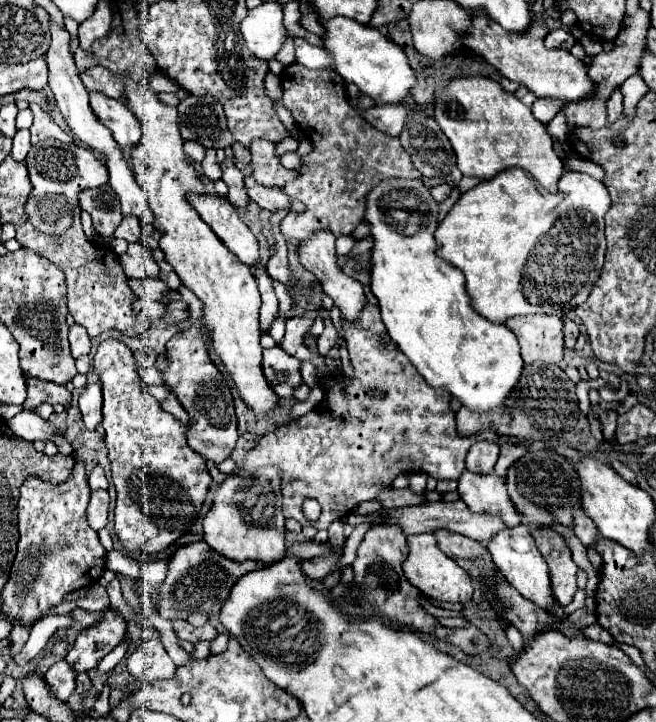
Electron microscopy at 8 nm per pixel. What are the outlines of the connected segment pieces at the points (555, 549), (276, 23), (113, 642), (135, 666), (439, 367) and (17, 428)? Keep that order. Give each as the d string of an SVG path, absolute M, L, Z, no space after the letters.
M533 529L533 539L537 543L539 553L543 555L543 559L549 565L549 575L551 575L551 591L553 591L553 599L565 607L571 603L575 591L577 591L577 583L575 583L575 575L577 575L577 565L571 559L571 551L565 545L563 537L553 533L551 529Z
M273 1L261 3L259 7L247 11L239 29L253 55L265 61L273 59L287 39L287 31L283 27L283 5Z
M109 605L103 609L103 617L99 623L79 631L73 649L67 653L65 659L73 665L77 673L95 669L99 661L123 641L125 631L127 621L117 609Z
M159 639L141 643L129 657L127 669L141 683L141 687L151 687L155 679L171 679L175 675L175 665Z
M389 177L377 183L365 197L367 211L365 223L369 225L369 237L373 237L371 247L371 293L379 301L381 319L385 323L387 335L393 343L407 355L415 369L425 377L431 387L443 387L453 397L457 397L465 407L473 411L493 411L505 403L509 391L515 387L523 361L519 355L517 339L513 331L503 323L493 323L475 313L471 299L465 293L465 275L455 265L435 255L435 229L439 227L439 209L433 201L429 189L421 179Z
M19 411L15 417L11 417L7 421L7 425L11 427L11 431L21 437L21 439L27 439L27 441L35 441L35 439L43 439L43 441L49 441L49 437L53 433L59 433L63 435L63 431L57 431L53 429L47 421L43 421L35 411Z

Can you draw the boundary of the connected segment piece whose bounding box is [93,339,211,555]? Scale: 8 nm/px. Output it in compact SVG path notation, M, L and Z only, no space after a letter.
M107 339L99 345L93 357L95 373L103 383L103 429L105 429L105 447L111 463L113 485L117 489L115 505L115 533L119 541L135 555L137 549L145 553L161 553L173 545L181 535L191 527L191 521L185 517L197 517L203 505L203 499L211 485L211 475L207 471L205 459L195 453L185 439L185 427L169 413L165 413L157 399L143 391L139 379L139 365L133 359L133 351L115 339Z

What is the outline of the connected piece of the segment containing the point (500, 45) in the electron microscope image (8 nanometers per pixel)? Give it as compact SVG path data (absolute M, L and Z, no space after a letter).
M471 13L471 25L463 33L463 45L471 51L479 53L487 63L491 63L503 77L517 81L525 87L529 87L537 97L555 97L565 101L577 101L585 99L593 93L595 85L587 75L587 67L575 59L565 49L547 49L545 37L549 33L547 23L539 15L531 15L531 25L525 29L525 33L509 33L497 25L487 13Z

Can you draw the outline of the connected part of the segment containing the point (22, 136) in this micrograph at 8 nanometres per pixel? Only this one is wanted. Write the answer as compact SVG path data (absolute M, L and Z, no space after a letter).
M29 129L17 131L15 137L13 137L13 149L11 149L13 159L23 161L25 155L27 155L27 151L29 151L29 147L31 147L31 141L29 141Z

